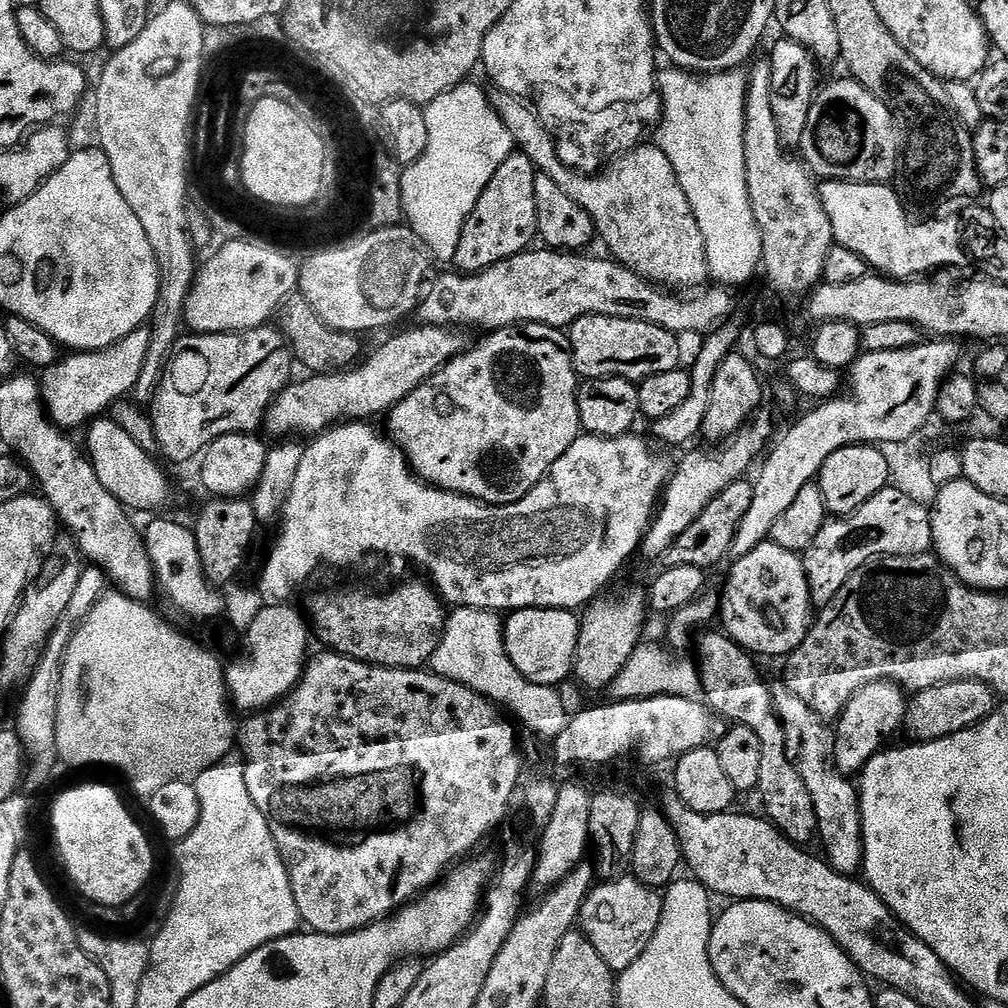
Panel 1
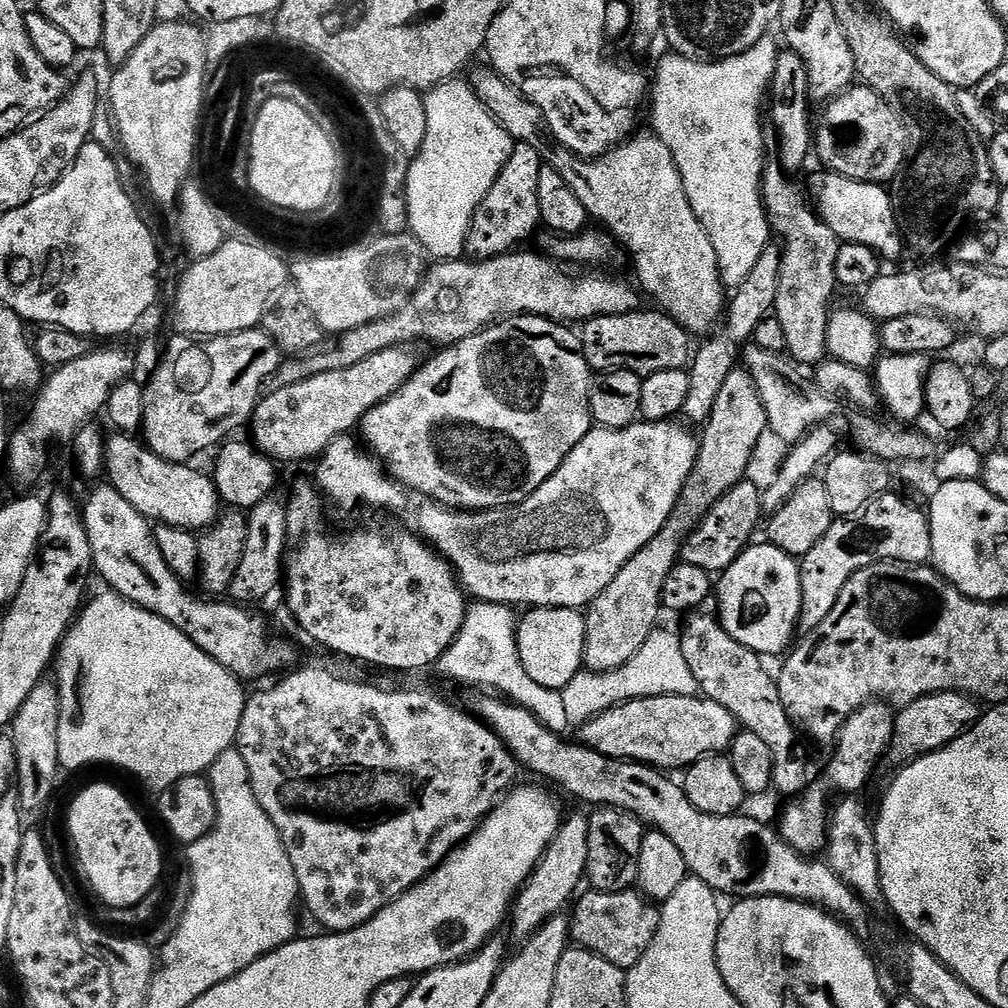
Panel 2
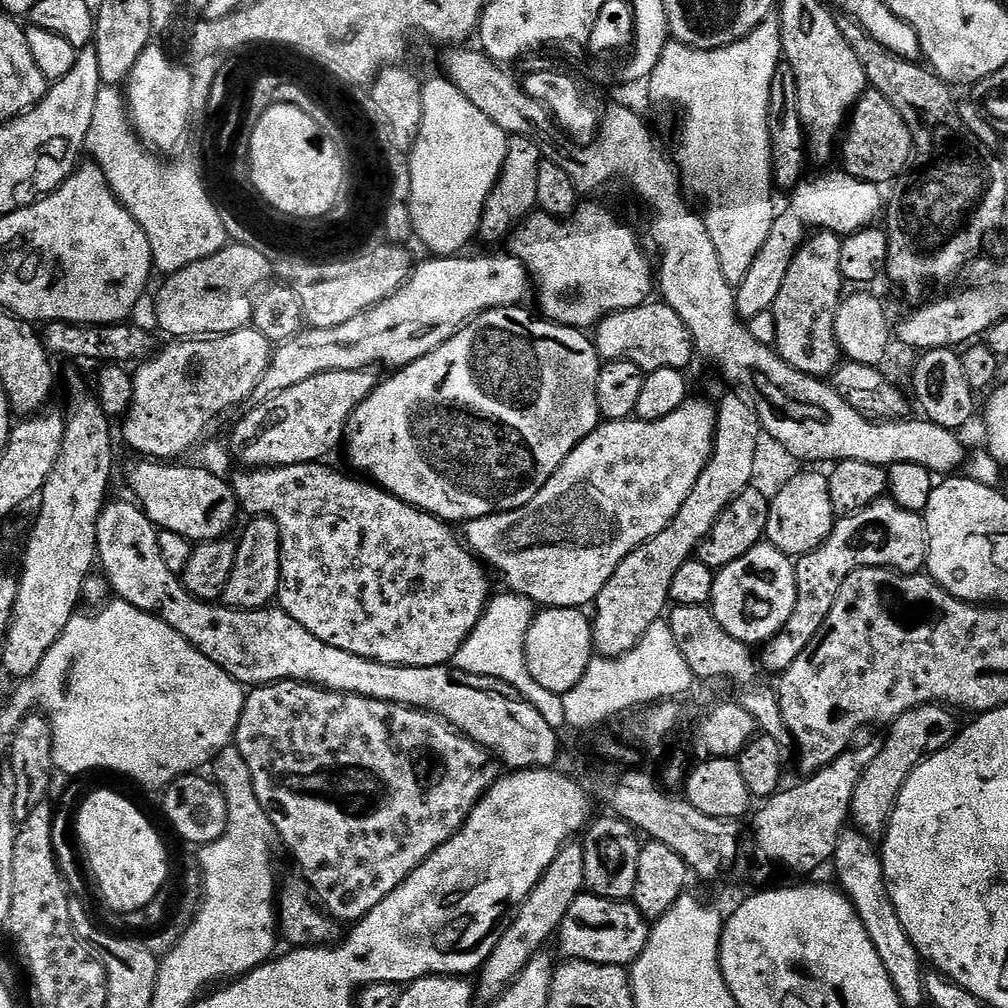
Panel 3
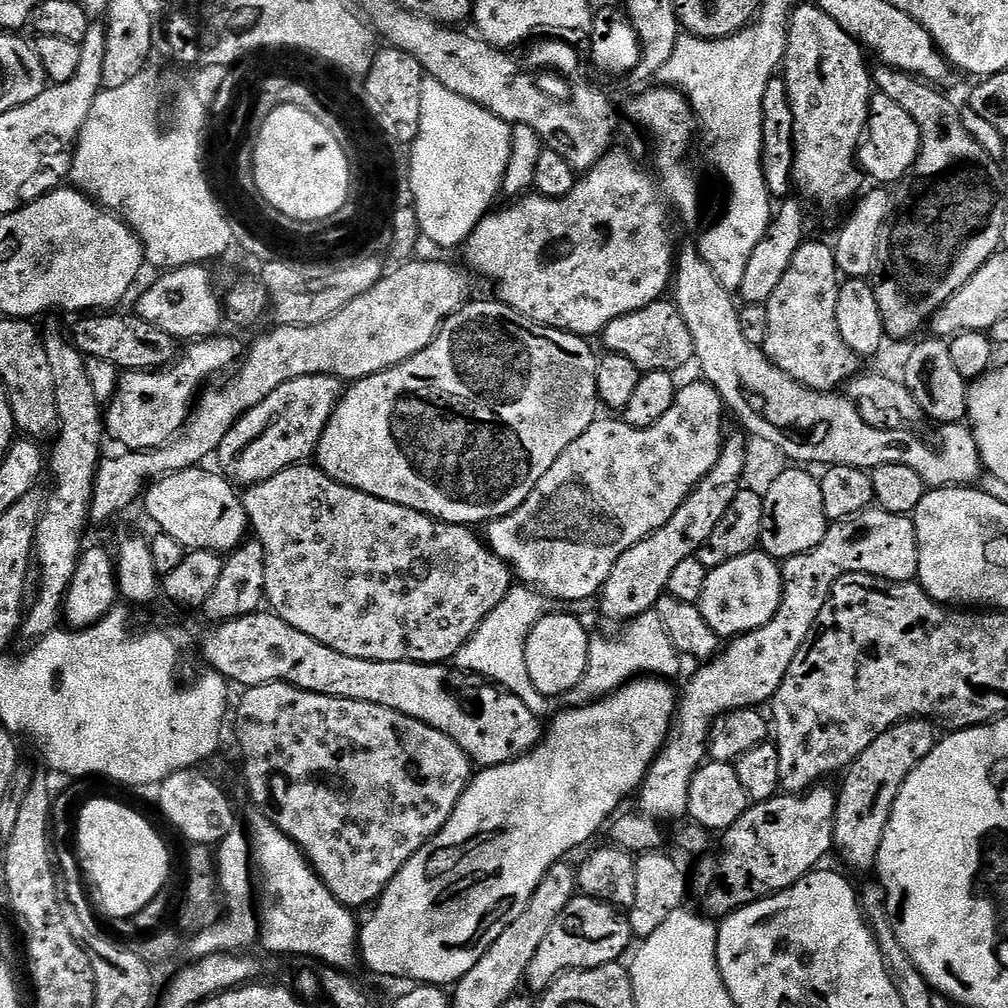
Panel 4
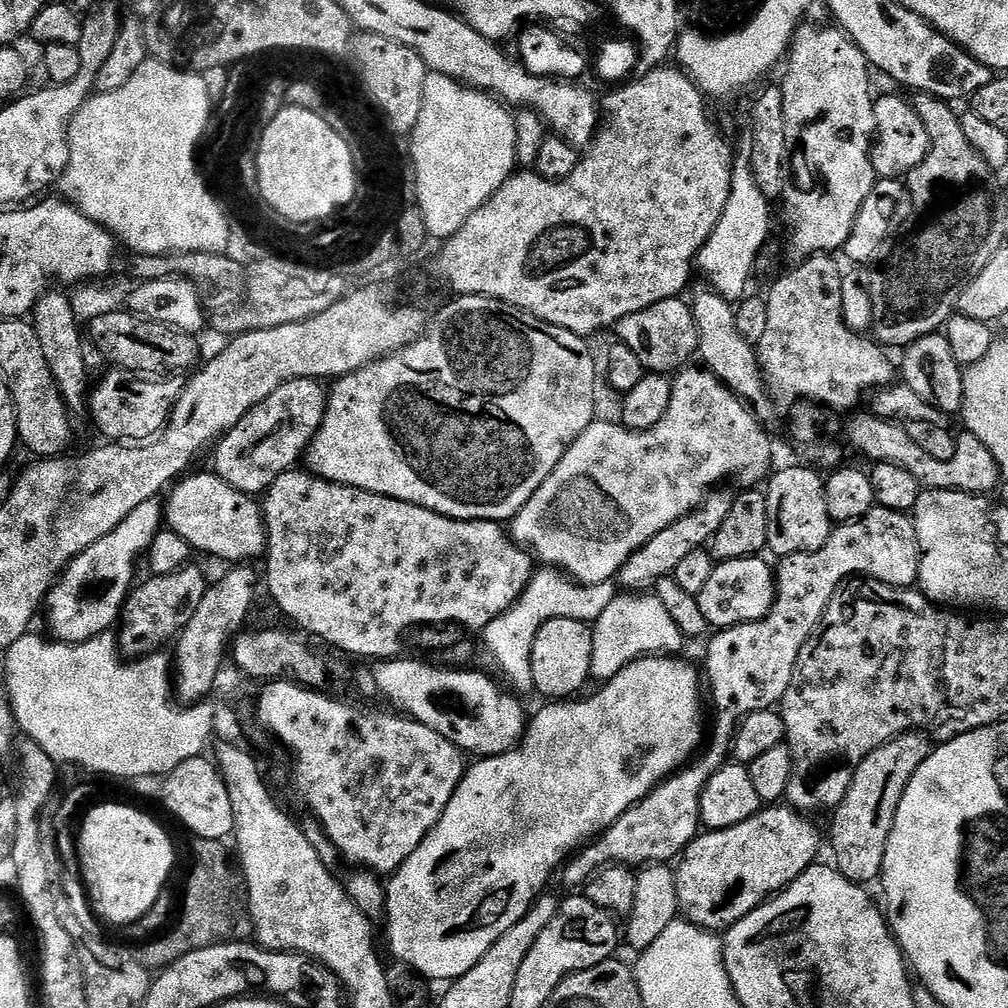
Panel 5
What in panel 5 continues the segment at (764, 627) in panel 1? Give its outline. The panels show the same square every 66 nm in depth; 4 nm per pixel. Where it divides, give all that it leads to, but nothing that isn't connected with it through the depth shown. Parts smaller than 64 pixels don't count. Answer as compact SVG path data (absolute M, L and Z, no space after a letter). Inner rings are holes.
M747 556L741 560L717 563L698 599L702 606L702 614L706 614L706 622L713 629L723 630L761 620L776 601L773 565L768 565L760 556Z

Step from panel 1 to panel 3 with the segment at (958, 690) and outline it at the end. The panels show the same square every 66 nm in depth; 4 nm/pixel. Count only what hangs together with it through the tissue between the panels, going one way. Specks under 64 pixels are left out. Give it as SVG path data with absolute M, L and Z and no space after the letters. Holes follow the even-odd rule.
M923 704L887 725L888 737L885 738L884 745L864 765L852 798L851 823L856 823L853 825L865 836L876 838L885 831L888 817L892 815L892 805L895 804L906 777L923 760L948 747L956 739L956 716L957 713L945 705Z

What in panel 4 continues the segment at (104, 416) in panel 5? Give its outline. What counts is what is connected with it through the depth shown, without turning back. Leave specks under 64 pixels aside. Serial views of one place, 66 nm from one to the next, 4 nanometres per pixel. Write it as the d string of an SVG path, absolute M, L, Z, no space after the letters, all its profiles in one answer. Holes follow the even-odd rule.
M205 338L189 343L179 359L159 370L125 371L114 398L106 404L107 435L134 452L149 452L175 440L188 423L198 393L209 383L207 380L219 372L227 373L241 359L242 344L240 348L236 340L220 339Z

